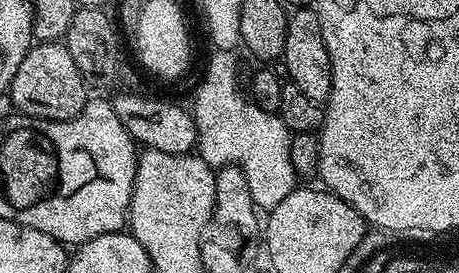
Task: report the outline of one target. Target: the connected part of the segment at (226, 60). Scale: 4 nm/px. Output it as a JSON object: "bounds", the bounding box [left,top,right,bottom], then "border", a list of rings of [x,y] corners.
{"bounds":[191,50,299,210],"border":[[[217,50],[201,76],[197,97],[191,103],[197,127],[197,147],[201,159],[218,170],[233,164],[246,175],[253,203],[258,209],[272,210],[298,187],[299,178],[291,166],[291,132],[282,126],[278,113],[259,110],[237,81],[237,52]]]}

